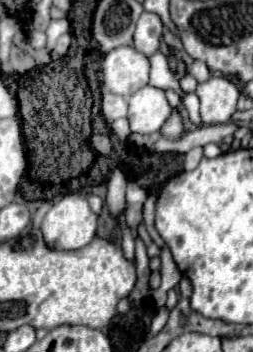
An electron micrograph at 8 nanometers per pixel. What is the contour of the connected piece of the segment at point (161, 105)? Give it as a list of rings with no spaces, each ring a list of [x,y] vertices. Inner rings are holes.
[[[145,85],[129,97],[127,119],[131,125],[131,133],[149,135],[159,131],[165,119],[169,117],[169,113],[171,107],[165,99],[165,91],[161,89]]]

